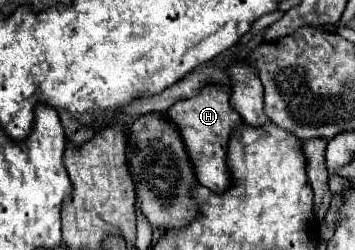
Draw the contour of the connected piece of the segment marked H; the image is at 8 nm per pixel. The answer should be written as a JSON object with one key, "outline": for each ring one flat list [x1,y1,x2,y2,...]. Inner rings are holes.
{"outline":[[229,85,205,87,199,95,185,101,177,101,167,111,171,113,171,117,175,117,175,121,179,121,179,129,183,129,183,141,187,141,187,151,191,153,191,163,195,165,197,181,213,193,223,193,233,185,233,177,227,167,227,143,231,131,241,125,241,117,229,105,229,89]]}

